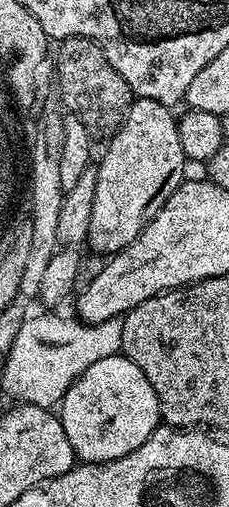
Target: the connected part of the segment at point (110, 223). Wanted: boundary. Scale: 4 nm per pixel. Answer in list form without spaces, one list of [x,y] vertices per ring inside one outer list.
[[[137,97],[125,121],[114,137],[108,138],[109,150],[101,157],[101,167],[96,168],[95,203],[91,203],[91,225],[89,227],[88,248],[94,254],[112,255],[126,249],[143,227],[160,211],[166,199],[186,180],[187,158],[183,143],[179,143],[179,129],[174,110],[155,99]]]

